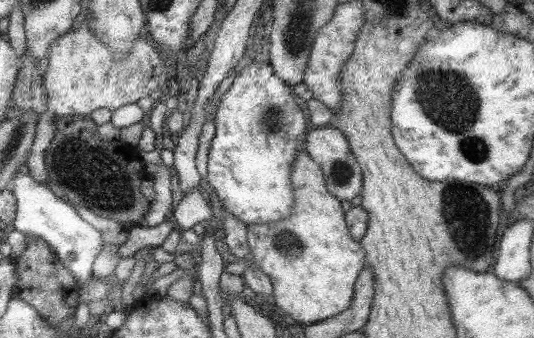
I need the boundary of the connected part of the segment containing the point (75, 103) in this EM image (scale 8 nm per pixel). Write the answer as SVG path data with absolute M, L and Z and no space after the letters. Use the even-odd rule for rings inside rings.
M87 16L77 28L62 34L52 43L46 55L46 70L43 75L43 91L46 95L46 112L39 116L32 146L28 152L28 160L24 162L23 169L38 184L48 187L45 183L47 170L43 162L43 154L49 146L55 125L53 119L67 118L73 114L89 115L93 110L105 108L113 113L125 104L135 103L135 100L148 96L153 88L163 87L166 84L165 66L159 60L155 48L147 42L147 32L132 43L131 53L124 60L114 62L112 52L108 46L93 35L92 28L87 25Z

